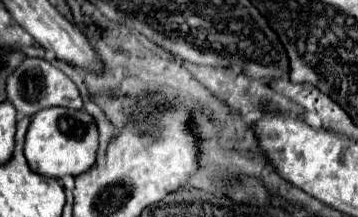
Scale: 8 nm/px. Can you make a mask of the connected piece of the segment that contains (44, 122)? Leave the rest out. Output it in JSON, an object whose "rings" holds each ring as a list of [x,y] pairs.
{"rings":[[[63,108],[41,110],[39,114],[35,114],[25,138],[25,158],[31,170],[47,178],[63,178],[63,176],[77,178],[95,164],[97,148],[99,148],[99,130],[91,114],[79,112],[77,122],[77,110]]]}

